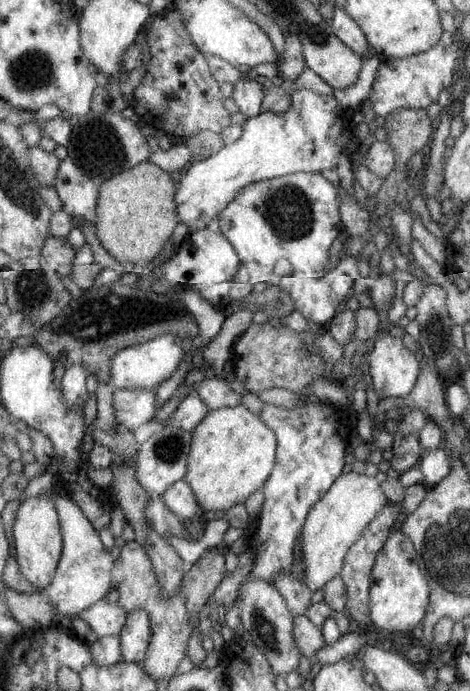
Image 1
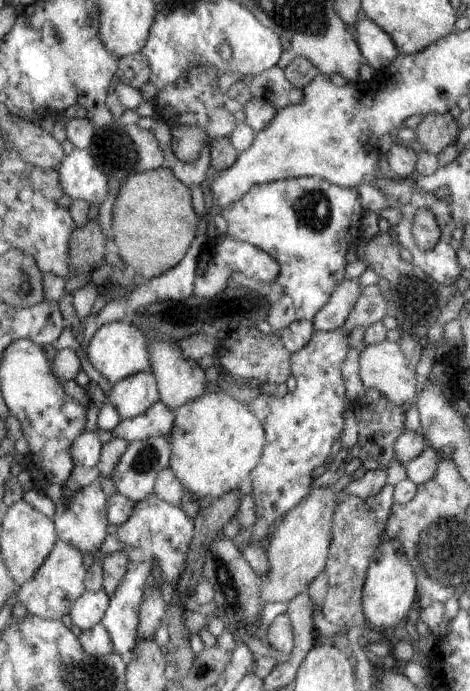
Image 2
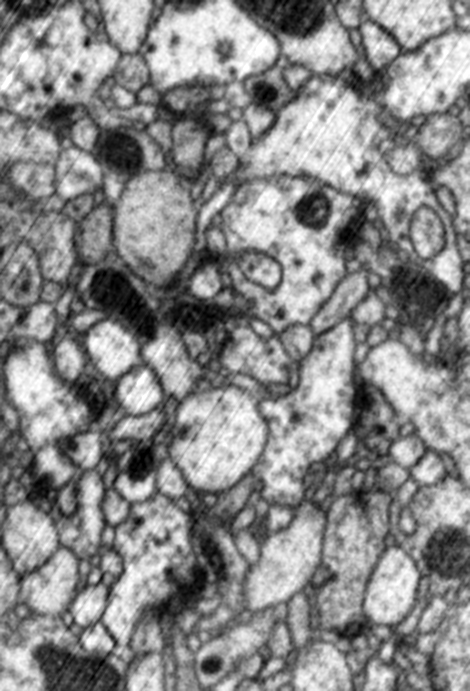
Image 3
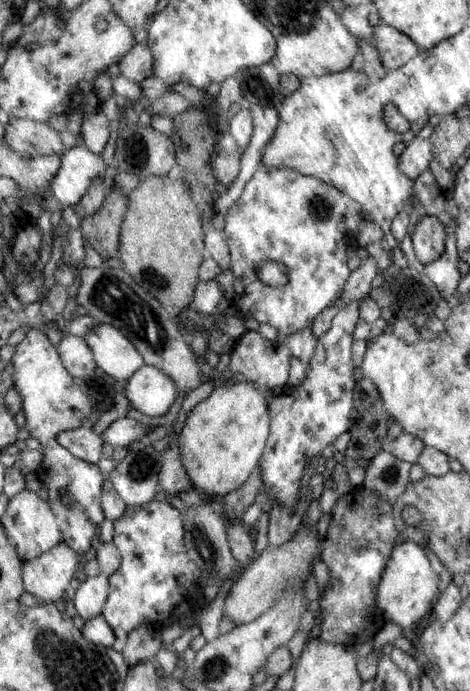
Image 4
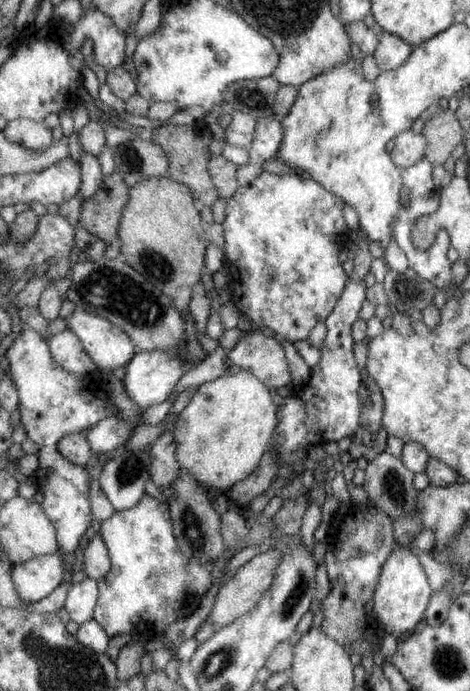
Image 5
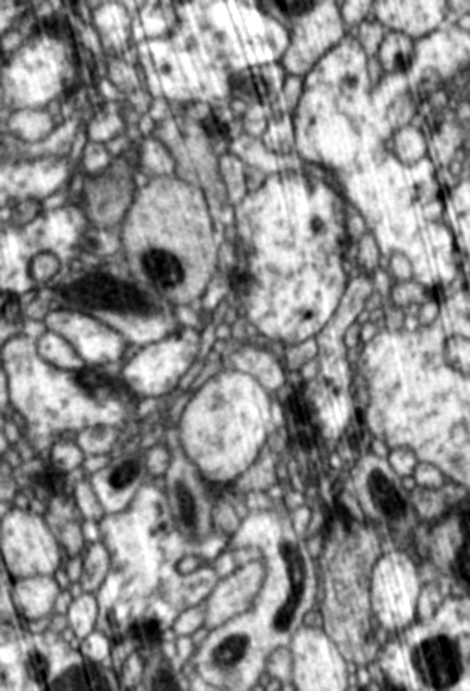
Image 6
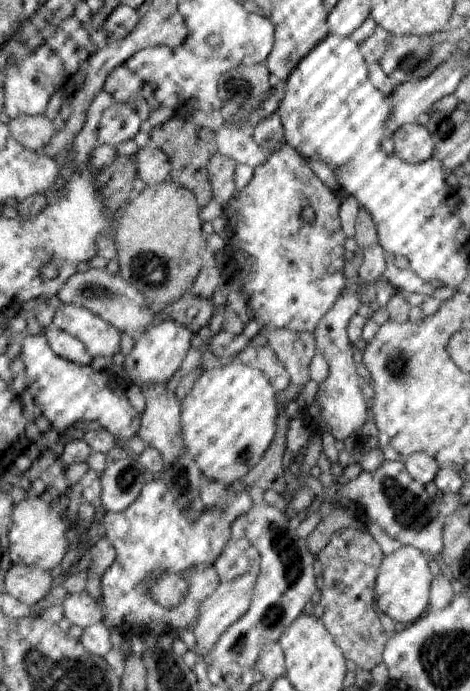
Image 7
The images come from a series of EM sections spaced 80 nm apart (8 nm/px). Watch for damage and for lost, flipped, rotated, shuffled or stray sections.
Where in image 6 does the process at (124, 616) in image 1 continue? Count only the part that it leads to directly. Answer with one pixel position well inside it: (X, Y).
(82, 615)

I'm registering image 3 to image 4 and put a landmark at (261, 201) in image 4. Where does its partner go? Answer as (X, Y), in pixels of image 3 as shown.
(255, 200)

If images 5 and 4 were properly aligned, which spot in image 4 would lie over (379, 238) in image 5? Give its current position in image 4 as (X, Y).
(386, 241)

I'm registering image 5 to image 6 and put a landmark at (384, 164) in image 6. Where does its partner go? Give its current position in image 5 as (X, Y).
(381, 164)

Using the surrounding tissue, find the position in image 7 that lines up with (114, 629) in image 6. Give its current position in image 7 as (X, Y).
(118, 623)

